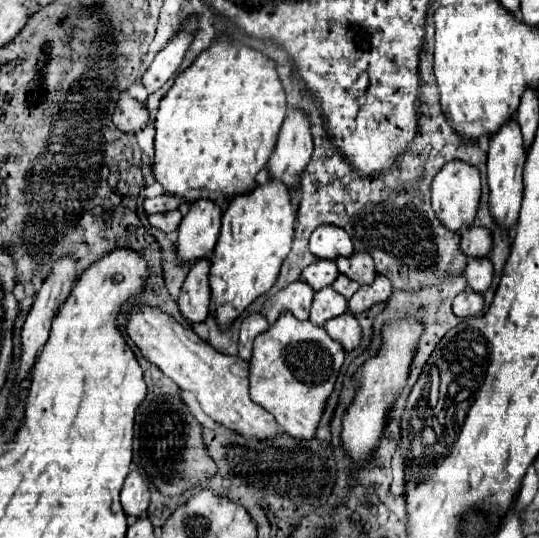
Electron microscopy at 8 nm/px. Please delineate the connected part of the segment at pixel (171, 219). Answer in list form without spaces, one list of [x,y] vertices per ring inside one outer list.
[[[171,210],[171,212],[159,212],[159,214],[151,214],[149,216],[149,222],[153,224],[153,226],[157,226],[157,228],[161,228],[163,232],[167,232],[167,234],[171,234],[173,230],[177,230],[177,226],[179,226],[179,222],[181,222],[181,212],[179,210]]]

